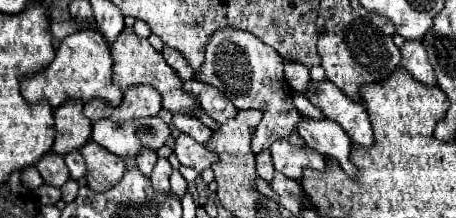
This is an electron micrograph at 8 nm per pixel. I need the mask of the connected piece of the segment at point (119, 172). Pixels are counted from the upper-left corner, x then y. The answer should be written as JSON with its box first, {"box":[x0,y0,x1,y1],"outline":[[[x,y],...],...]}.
{"box":[80,140,126,192],"outline":[[[92,140],[80,152],[86,158],[88,166],[88,188],[92,188],[94,192],[106,192],[122,180],[126,172],[126,164],[122,158],[112,156],[112,152],[100,148],[100,144]]]}

